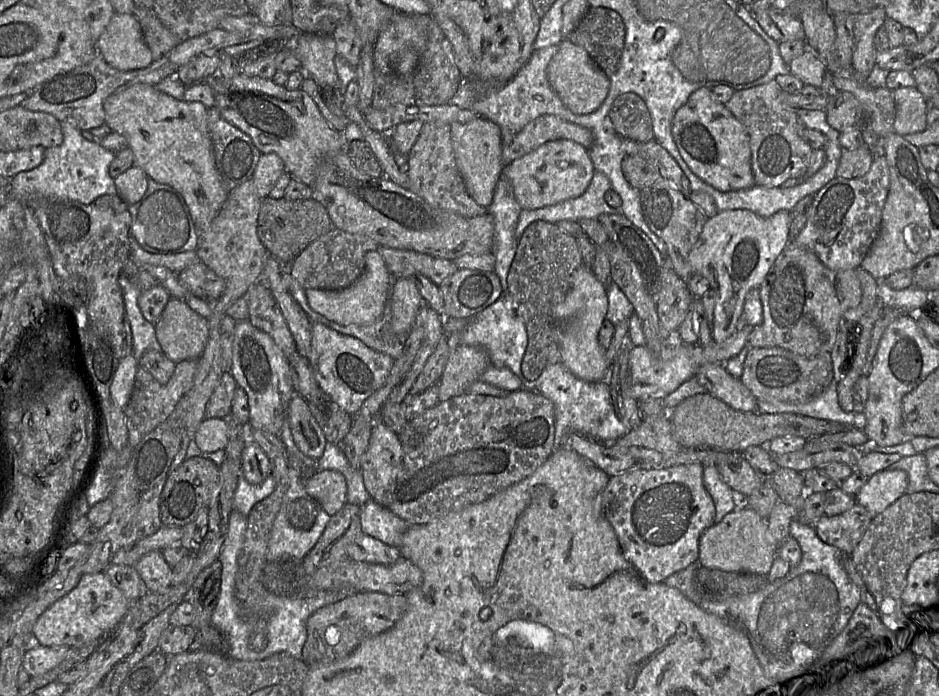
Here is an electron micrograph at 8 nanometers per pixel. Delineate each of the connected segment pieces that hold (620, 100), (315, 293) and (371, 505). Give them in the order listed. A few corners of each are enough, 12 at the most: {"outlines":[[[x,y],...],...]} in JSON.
{"outlines":[[[621,94],[609,117],[625,139],[655,139],[645,102]],[[377,250],[348,288],[306,289],[309,306],[342,325],[382,314],[390,272]],[[371,499],[360,506],[364,534],[395,547],[410,526]]]}

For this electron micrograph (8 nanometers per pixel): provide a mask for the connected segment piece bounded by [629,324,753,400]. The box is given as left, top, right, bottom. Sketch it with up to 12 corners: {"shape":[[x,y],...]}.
{"shape":[[742,324],[708,346],[666,339],[629,352],[633,396],[663,400],[705,363],[724,365],[747,344]]}

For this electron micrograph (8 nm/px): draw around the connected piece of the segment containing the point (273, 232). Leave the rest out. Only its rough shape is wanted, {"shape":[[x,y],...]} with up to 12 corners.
{"shape":[[261,199],[257,233],[281,264],[333,229],[325,206]]}

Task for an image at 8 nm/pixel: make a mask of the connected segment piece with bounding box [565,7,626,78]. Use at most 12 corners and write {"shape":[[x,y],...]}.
{"shape":[[590,7],[567,38],[610,78],[625,45],[621,16]]}

